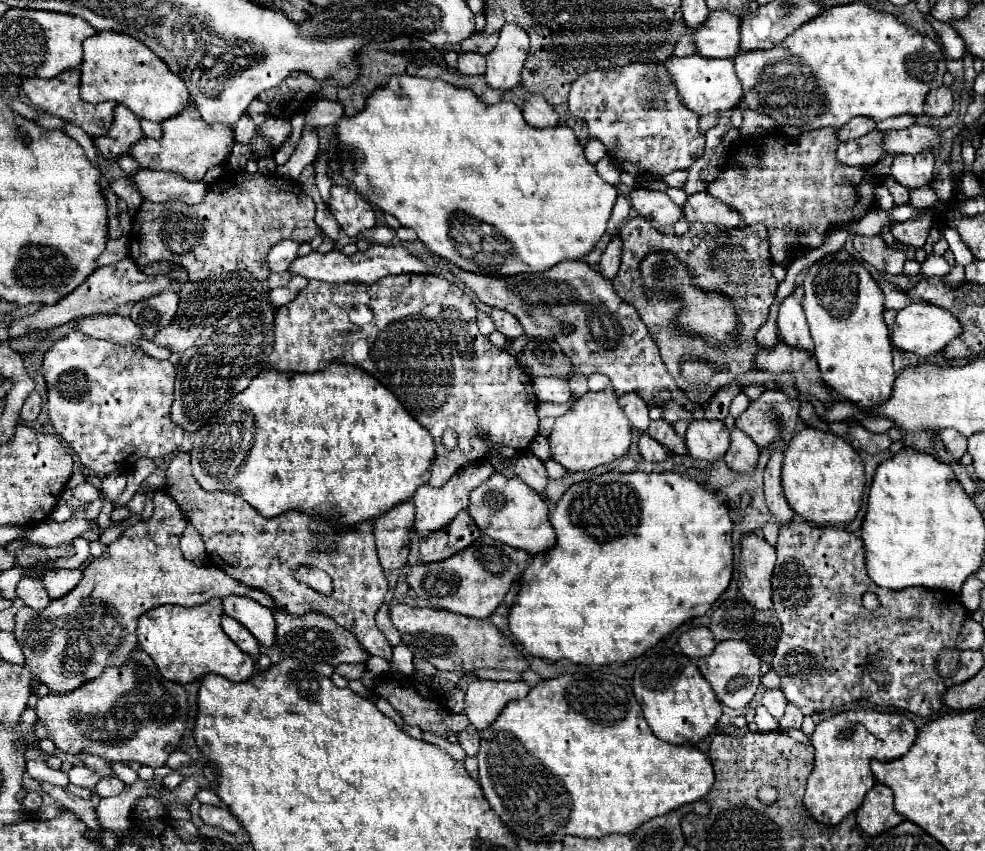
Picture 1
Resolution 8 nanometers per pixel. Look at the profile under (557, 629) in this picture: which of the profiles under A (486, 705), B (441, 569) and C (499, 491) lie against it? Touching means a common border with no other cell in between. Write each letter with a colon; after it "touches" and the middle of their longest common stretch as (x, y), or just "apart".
A: apart
B: touches (525, 568)
C: touches (554, 532)

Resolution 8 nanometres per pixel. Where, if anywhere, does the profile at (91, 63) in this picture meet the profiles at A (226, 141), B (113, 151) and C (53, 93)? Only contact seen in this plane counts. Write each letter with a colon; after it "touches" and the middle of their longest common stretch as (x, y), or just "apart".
A: touches (176, 114)
B: touches (130, 110)
C: touches (88, 101)

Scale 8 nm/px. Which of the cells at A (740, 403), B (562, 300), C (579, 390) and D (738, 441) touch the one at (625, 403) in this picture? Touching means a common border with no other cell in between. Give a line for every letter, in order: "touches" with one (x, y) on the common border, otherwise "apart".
A: apart
B: touches (637, 395)
C: apart
D: apart

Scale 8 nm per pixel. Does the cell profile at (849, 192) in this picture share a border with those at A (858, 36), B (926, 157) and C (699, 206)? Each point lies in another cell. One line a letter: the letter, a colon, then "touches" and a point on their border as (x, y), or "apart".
A: touches (819, 128)
B: touches (890, 165)
C: touches (726, 204)

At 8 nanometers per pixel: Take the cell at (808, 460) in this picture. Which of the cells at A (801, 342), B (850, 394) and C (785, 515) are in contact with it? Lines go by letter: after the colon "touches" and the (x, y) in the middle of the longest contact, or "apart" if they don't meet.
A: apart
B: apart
C: touches (781, 482)

